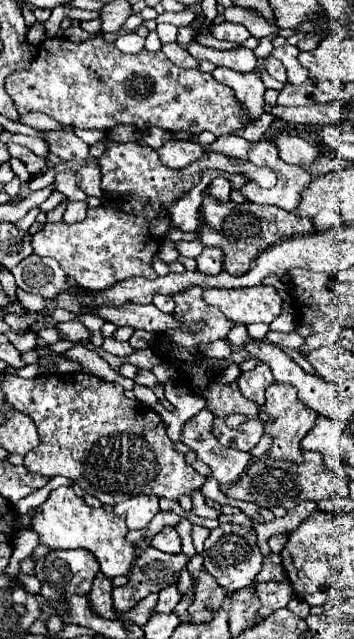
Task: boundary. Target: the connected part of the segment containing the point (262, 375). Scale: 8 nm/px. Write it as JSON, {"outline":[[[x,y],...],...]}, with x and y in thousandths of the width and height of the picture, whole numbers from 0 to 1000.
{"outline":[[[723,571],[712,581],[678,584],[667,599],[672,599],[672,606],[695,624],[712,624],[729,637],[740,637],[746,634],[746,609],[763,599],[774,599],[774,590],[763,584],[763,574]]]}

